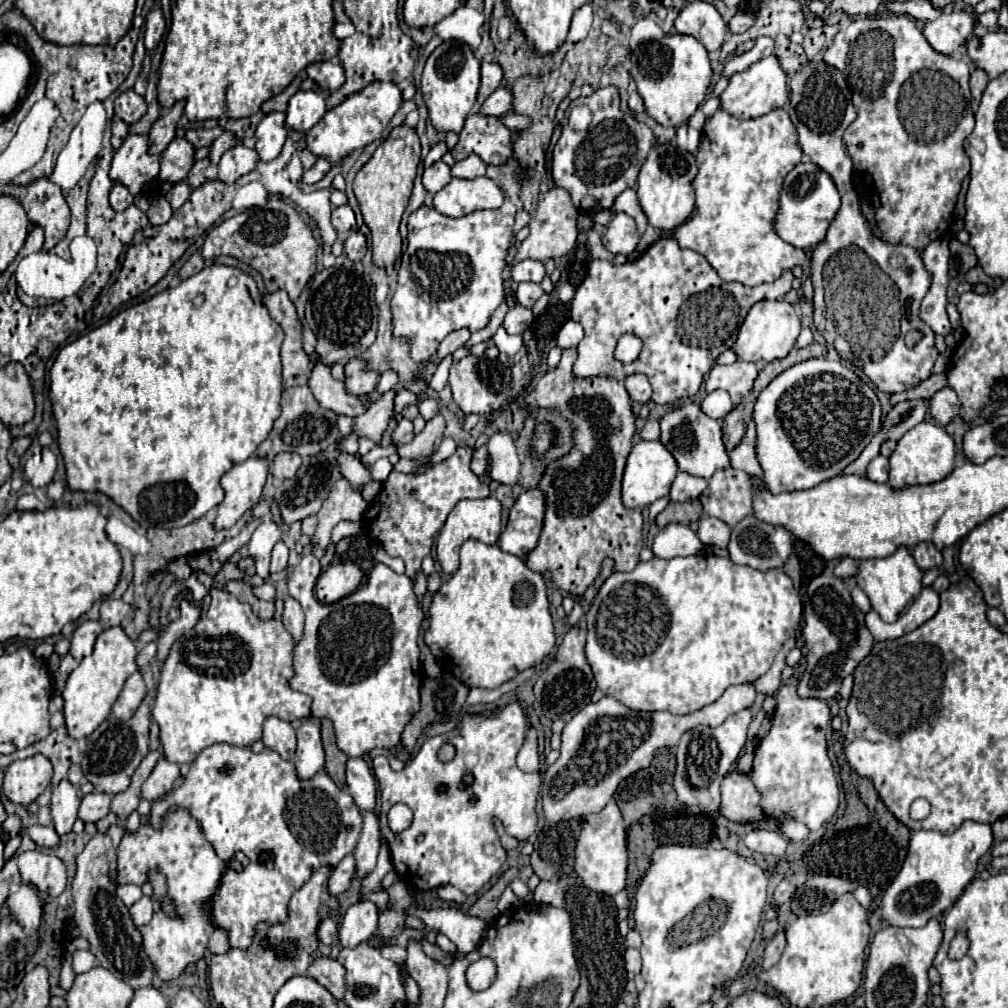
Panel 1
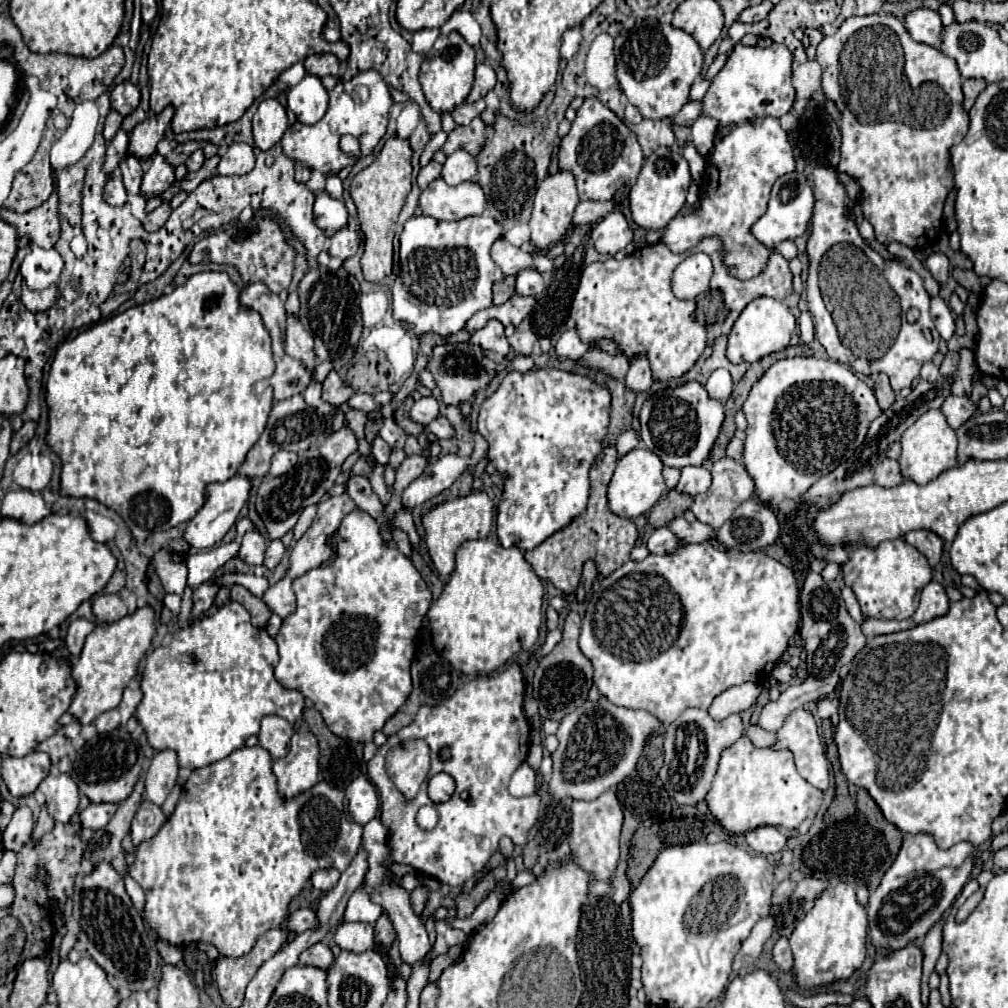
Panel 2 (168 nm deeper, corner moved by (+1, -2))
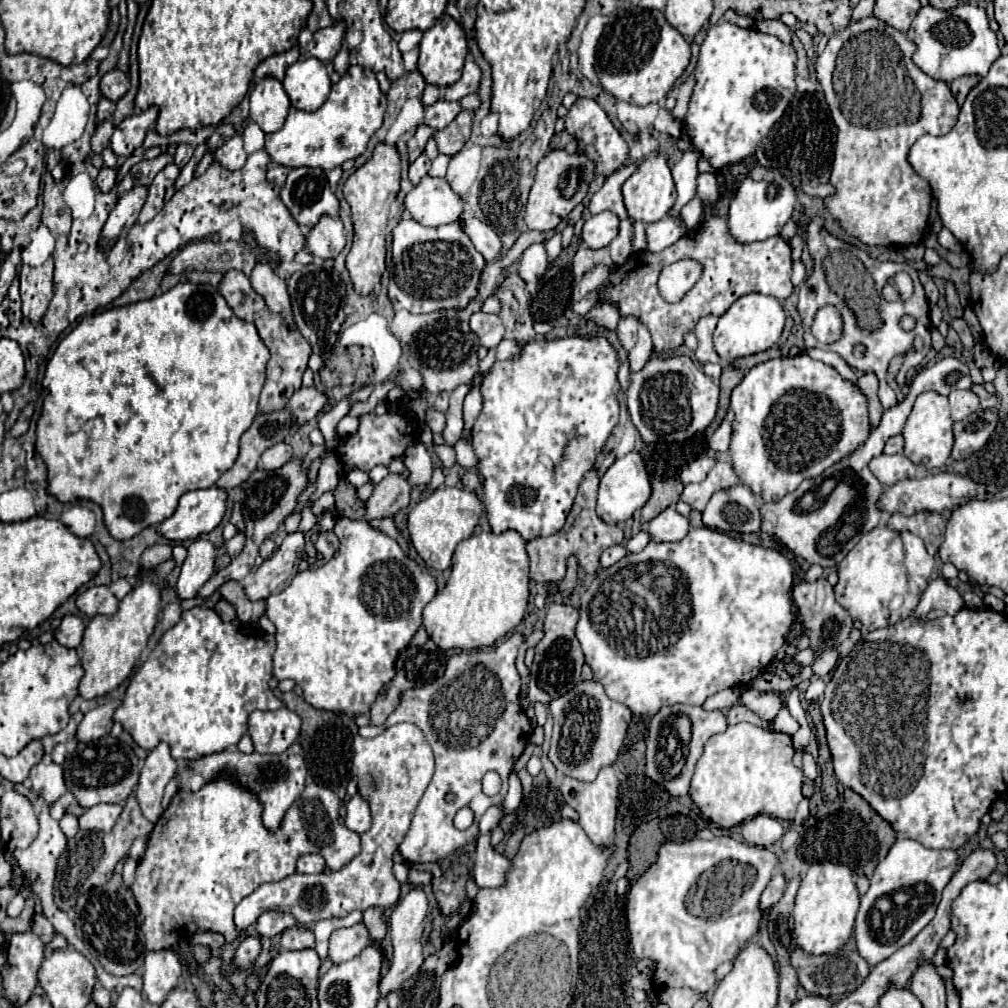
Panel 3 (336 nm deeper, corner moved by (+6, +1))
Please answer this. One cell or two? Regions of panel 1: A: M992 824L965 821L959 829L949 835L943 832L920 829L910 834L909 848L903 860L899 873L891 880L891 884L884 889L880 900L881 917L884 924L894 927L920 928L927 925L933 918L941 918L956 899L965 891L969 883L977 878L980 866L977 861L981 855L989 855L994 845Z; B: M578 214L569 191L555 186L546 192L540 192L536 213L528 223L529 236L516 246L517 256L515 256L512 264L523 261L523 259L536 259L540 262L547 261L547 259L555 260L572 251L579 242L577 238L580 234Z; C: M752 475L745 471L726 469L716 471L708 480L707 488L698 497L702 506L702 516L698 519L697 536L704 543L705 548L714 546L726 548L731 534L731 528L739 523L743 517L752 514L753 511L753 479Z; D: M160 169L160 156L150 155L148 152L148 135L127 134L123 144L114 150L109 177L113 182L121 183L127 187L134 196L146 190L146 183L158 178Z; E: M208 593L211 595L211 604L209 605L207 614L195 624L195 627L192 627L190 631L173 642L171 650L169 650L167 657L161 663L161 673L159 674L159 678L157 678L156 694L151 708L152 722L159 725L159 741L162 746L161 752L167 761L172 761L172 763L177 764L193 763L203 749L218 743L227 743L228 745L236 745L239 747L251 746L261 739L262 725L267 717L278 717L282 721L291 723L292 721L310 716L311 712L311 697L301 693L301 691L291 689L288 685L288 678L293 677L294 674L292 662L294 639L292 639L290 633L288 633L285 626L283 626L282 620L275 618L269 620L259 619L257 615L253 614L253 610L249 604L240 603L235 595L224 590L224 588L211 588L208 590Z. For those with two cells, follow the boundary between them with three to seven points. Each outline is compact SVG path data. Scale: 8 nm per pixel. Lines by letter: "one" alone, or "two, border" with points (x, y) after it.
A: one
B: one
C: two, border (702, 516), (715, 516), (729, 527)
D: one
E: one

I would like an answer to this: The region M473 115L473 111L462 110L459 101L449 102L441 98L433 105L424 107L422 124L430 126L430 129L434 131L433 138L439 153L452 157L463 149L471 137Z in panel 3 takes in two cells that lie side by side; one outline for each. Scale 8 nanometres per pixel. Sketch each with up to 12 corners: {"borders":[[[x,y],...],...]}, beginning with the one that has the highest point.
{"borders":[[[441,98],[424,107],[422,124],[443,130],[461,110],[459,101]],[[461,110],[434,131],[439,153],[452,157],[471,137],[473,111]]]}

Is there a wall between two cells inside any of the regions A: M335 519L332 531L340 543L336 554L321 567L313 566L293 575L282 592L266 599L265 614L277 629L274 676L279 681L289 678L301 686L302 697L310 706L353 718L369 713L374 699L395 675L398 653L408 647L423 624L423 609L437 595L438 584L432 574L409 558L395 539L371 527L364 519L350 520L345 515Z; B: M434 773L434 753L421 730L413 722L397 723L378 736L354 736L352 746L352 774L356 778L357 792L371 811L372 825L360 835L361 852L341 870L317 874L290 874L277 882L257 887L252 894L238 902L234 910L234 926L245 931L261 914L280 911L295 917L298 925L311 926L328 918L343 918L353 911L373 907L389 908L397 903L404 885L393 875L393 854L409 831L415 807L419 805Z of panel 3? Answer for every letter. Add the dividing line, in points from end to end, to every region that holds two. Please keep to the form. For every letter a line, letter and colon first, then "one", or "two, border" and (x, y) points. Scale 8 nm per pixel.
A: one
B: one

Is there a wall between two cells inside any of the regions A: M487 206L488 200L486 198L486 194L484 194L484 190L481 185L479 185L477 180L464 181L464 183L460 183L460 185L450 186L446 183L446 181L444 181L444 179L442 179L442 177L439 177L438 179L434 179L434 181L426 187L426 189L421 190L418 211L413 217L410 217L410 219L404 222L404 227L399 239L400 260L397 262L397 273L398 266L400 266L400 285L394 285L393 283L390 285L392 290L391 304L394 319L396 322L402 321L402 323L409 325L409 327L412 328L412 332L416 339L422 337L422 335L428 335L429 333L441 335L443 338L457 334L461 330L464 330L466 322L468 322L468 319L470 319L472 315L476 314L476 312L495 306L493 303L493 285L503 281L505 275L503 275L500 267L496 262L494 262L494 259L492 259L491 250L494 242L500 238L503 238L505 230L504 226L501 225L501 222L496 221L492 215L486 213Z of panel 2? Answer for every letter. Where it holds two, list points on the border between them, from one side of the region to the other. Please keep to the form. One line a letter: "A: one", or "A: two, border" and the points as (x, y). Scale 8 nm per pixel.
A: two, border (418, 211), (420, 210), (424, 214), (440, 220), (455, 220), (464, 216), (485, 213)

